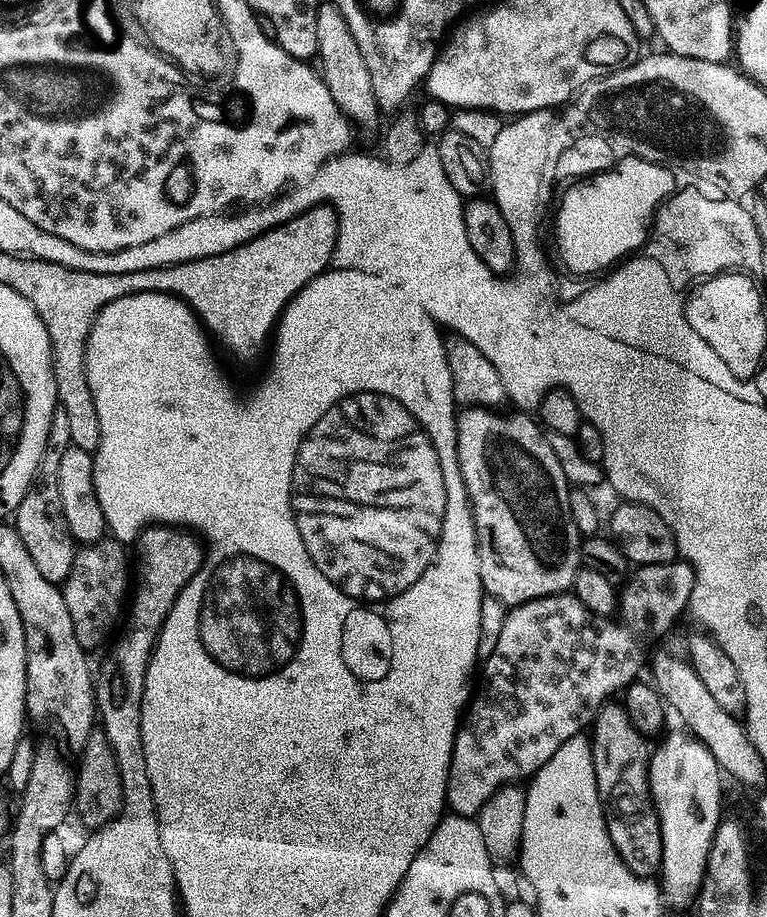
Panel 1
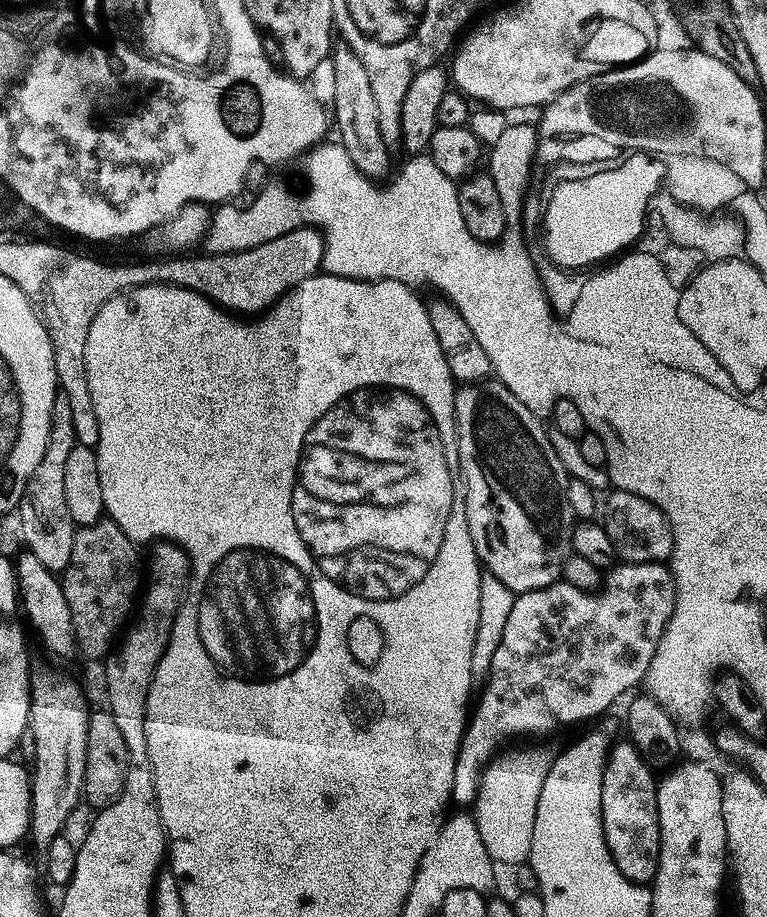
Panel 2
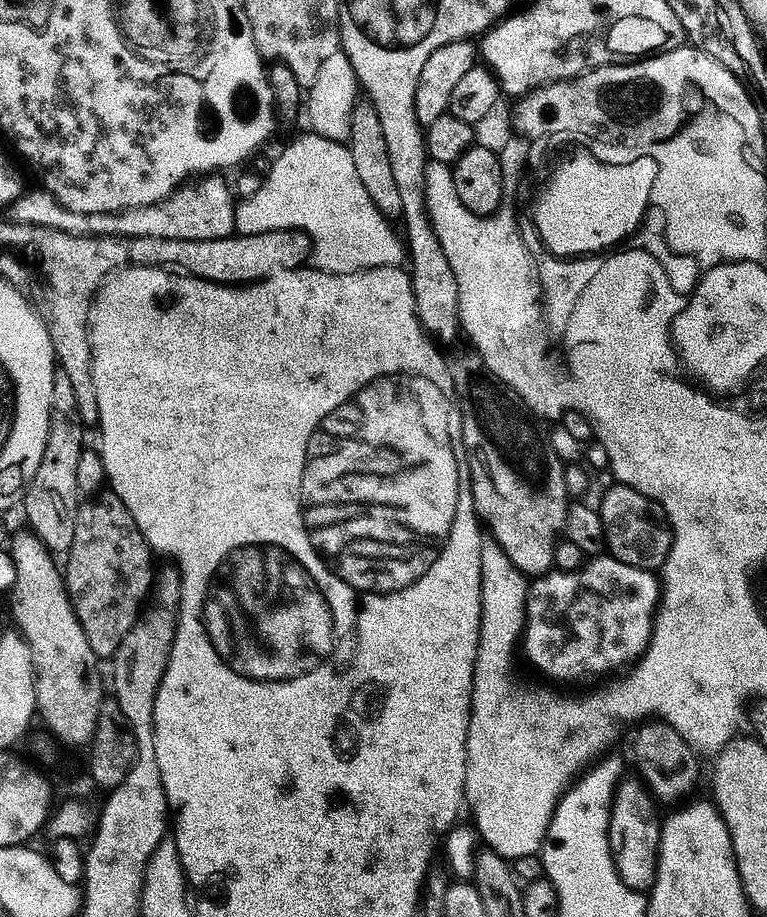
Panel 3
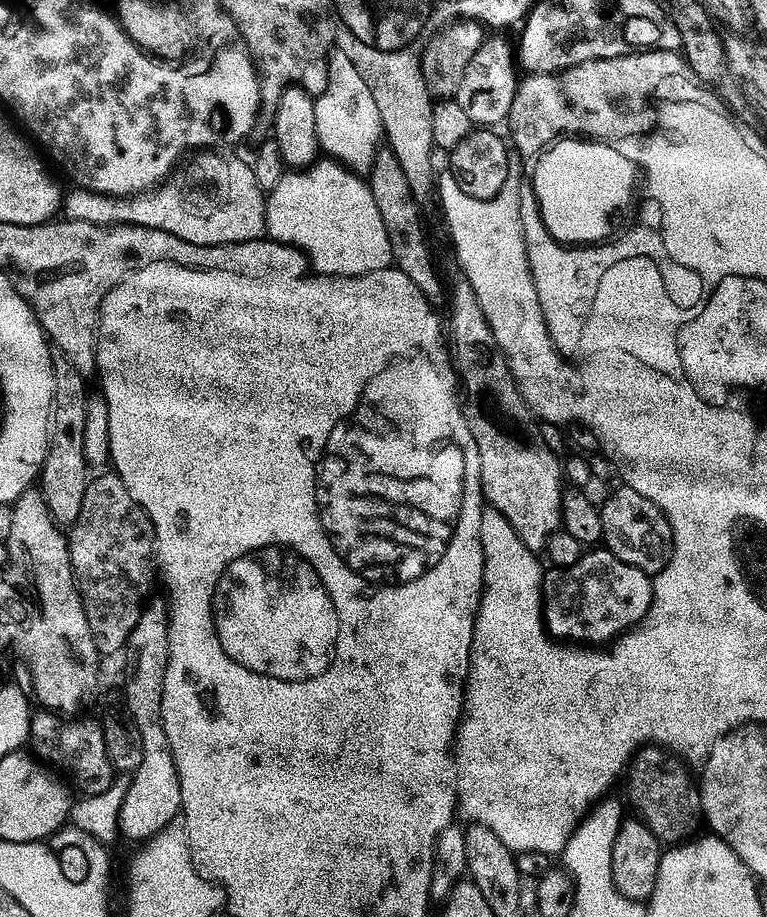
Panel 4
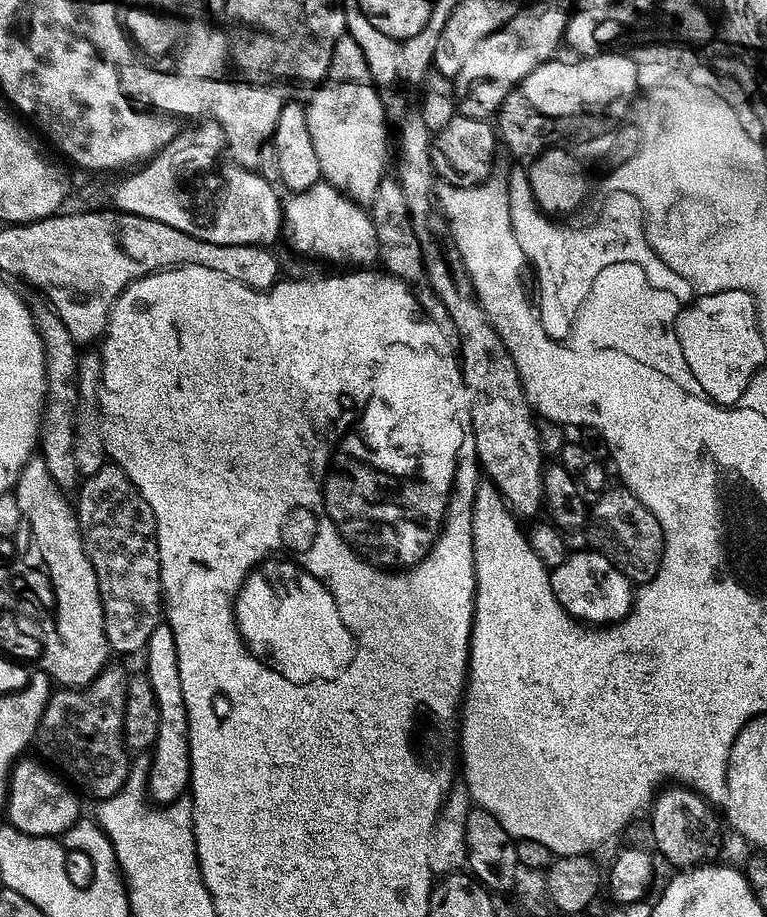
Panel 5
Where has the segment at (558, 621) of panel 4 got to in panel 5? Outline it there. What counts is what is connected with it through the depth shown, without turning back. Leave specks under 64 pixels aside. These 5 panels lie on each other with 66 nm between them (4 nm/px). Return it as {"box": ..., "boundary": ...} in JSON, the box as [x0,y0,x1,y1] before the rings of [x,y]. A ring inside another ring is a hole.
{"box":[558,552,630,626],"boundary":[[[601,552],[569,555],[558,568],[561,588],[558,592],[559,606],[573,619],[588,626],[611,626],[628,619],[630,615],[630,596],[629,600],[627,596],[629,581],[623,572],[614,567],[613,557]]]}

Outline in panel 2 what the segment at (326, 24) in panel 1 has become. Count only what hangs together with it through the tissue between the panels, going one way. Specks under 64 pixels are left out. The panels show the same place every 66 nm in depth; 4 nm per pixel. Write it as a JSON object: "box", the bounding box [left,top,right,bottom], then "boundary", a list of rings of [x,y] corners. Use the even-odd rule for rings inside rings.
{"box":[330,46,393,178],"boundary":[[[340,46],[330,57],[330,69],[336,79],[336,112],[334,108],[334,124],[340,127],[339,143],[354,158],[354,166],[367,176],[381,178],[392,168],[393,149],[382,134],[382,125],[378,122],[378,102],[374,98],[374,86],[370,82],[370,74],[366,66],[362,66],[362,58],[354,54],[347,46]]]}

